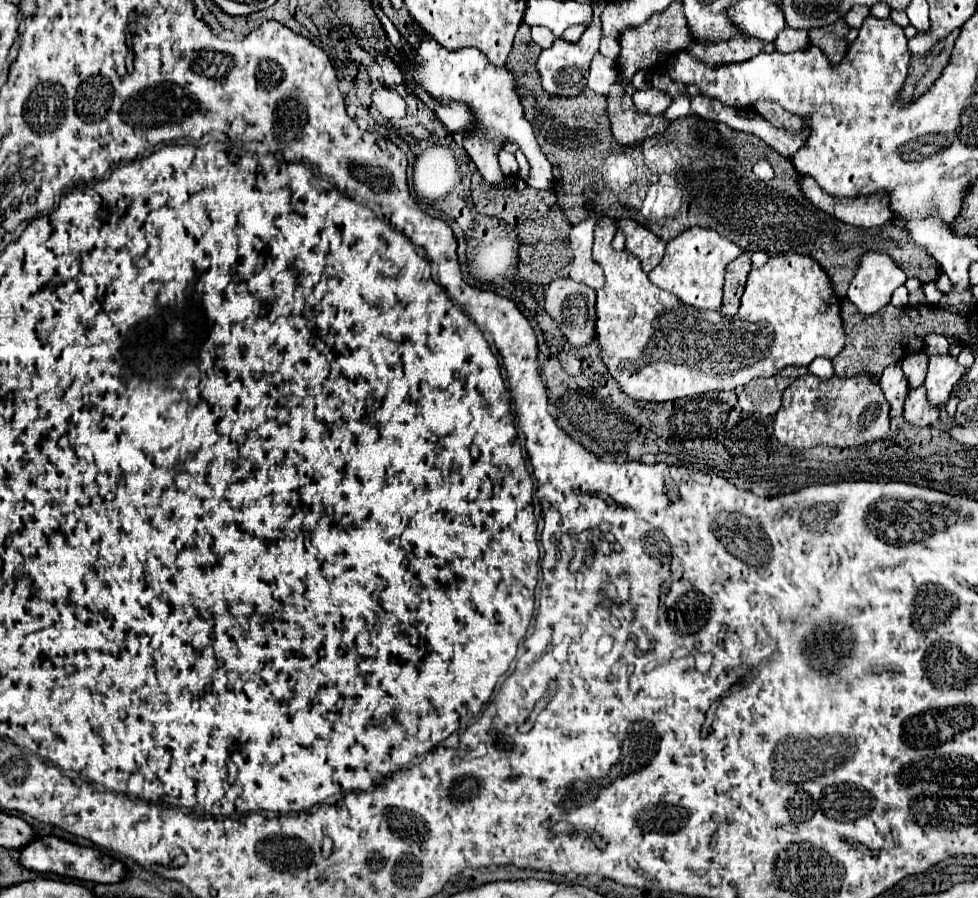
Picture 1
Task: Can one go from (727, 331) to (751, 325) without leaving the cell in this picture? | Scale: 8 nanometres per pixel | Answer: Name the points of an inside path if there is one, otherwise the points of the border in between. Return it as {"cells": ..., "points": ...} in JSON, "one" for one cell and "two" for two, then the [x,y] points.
{"cells":"one","points":[[738,325]]}

